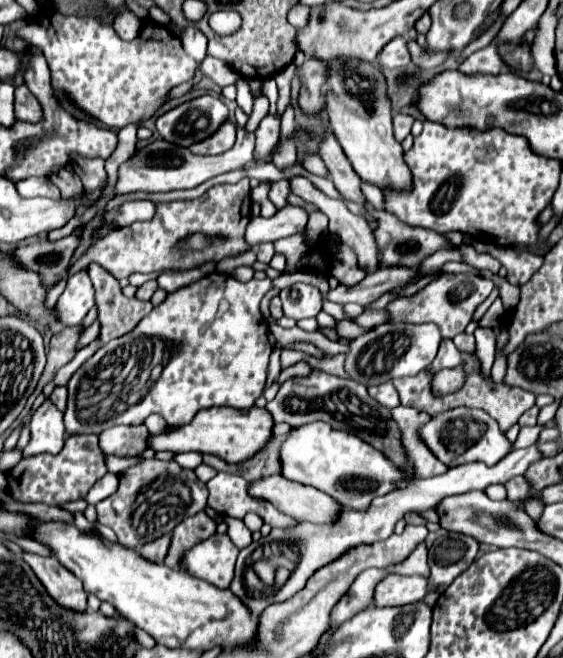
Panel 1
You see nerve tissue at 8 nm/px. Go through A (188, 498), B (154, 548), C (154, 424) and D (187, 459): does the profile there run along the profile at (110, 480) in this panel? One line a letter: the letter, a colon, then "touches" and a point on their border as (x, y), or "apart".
A: touches (112, 493)
B: apart
C: apart
D: apart

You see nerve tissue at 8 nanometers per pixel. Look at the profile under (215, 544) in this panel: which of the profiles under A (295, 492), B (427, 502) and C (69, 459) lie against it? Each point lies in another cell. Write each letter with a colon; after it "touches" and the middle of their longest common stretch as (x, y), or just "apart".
A: apart
B: touches (233, 576)
C: apart

